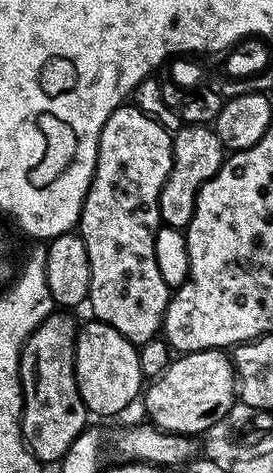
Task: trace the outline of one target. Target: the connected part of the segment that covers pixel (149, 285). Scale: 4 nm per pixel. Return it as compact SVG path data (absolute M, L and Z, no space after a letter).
M133 106L117 108L108 118L108 122L104 122L104 126L102 127L100 142L98 143L98 161L94 167L94 177L90 183L86 201L82 204L82 217L78 219L76 225L77 231L80 233L82 241L84 242L84 246L88 250L88 266L90 267L90 295L88 297L88 308L91 308L91 310L94 311L93 315L97 317L97 319L103 320L105 324L112 326L120 334L124 334L124 338L128 338L135 346L146 344L161 333L162 320L166 317L166 307L168 306L168 302L172 295L172 289L167 286L164 282L164 277L160 275L160 266L156 266L156 246L154 245L154 234L162 224L162 215L158 209L160 190L168 178L171 166L171 133L166 132L164 126L152 122L152 118L148 118L148 114L144 114L138 108Z

